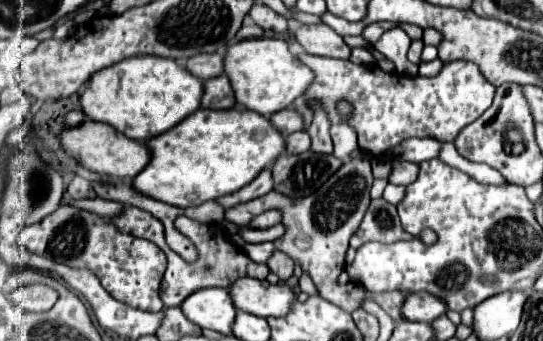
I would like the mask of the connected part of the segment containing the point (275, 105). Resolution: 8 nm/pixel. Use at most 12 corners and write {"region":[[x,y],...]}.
{"region":[[248,38],[224,62],[236,102],[272,116],[314,82],[280,38]]}

